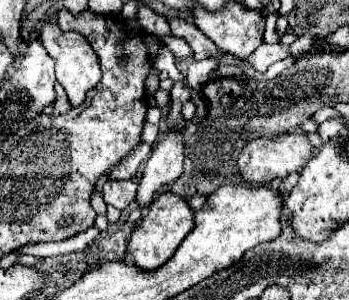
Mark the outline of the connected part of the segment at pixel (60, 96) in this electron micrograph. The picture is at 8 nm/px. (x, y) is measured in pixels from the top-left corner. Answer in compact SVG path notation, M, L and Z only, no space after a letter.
M59 83L55 85L55 91L57 91L55 103L49 105L49 107L45 107L45 113L65 113L67 109L71 109L71 105L67 101L67 95L65 95L65 91L63 91L63 87Z

